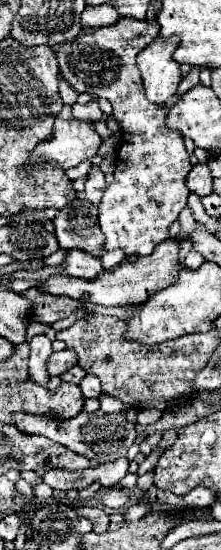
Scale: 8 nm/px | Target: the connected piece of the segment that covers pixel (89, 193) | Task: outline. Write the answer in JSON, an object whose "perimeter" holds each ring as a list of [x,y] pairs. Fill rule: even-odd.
{"perimeter":[[[92,164],[88,176],[86,176],[86,182],[84,182],[84,196],[92,202],[92,204],[98,204],[102,200],[102,194],[104,194],[104,174],[100,170],[100,166]]]}

